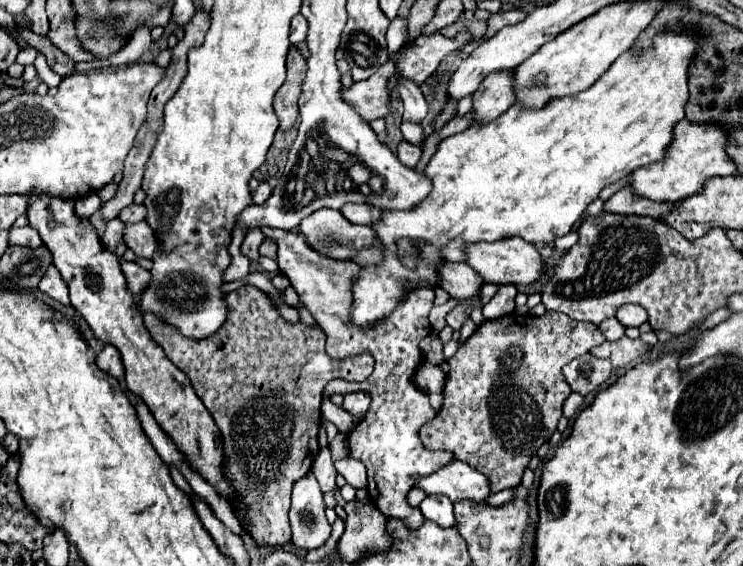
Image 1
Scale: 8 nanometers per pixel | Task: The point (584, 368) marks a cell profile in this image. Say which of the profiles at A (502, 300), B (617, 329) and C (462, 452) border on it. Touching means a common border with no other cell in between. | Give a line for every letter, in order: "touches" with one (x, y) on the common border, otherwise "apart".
A: apart
B: apart
C: touches (565, 365)

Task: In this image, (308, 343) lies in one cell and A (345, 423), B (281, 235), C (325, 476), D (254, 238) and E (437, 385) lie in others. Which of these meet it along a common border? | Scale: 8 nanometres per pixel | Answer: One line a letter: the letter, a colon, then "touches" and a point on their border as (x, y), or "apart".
A: touches (320, 408)
B: touches (344, 357)
C: touches (314, 460)
D: apart
E: apart

